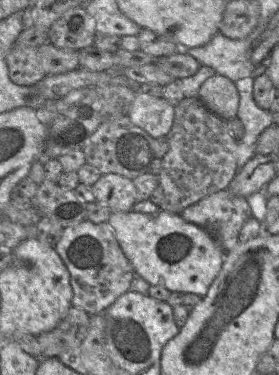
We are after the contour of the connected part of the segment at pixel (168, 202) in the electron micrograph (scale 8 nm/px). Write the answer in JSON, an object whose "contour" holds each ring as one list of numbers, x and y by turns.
{"contour":[[198,97,184,99,174,107,174,119,169,133,166,135,169,150,162,158,162,169,158,175,159,185,163,189,163,200,160,210,173,214,181,214,188,206,217,191,228,189,238,172,237,141,232,136,228,121,209,111]]}

